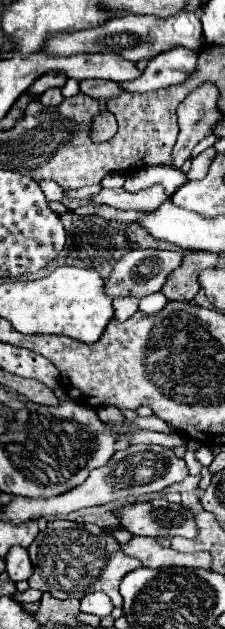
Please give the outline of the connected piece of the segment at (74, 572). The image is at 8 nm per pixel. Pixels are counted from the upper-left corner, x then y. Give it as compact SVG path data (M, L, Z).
M52 521L44 531L38 533L36 541L28 547L34 573L28 579L28 585L38 591L48 591L58 599L82 599L92 591L106 593L114 607L122 607L122 597L118 585L122 577L138 567L140 561L128 557L122 551L122 545L102 527L92 523L74 523L74 521Z

